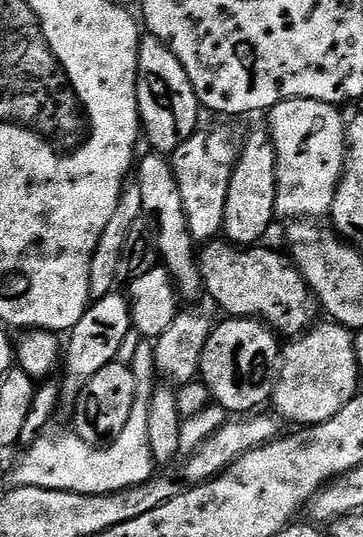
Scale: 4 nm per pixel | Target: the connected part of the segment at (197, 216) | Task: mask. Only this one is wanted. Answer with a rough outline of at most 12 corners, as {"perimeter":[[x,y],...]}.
{"perimeter":[[198,128],[171,155],[194,242],[223,233],[235,145]]}

